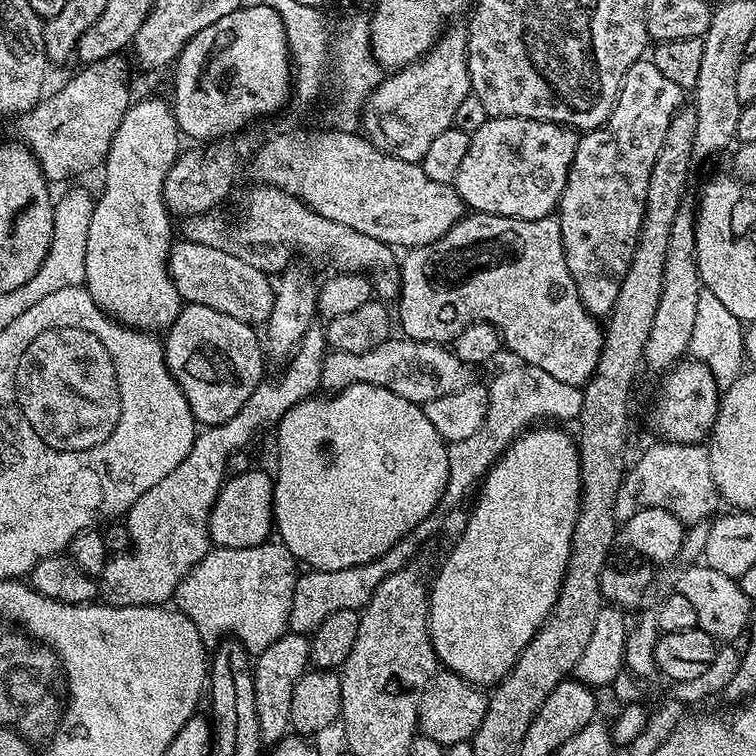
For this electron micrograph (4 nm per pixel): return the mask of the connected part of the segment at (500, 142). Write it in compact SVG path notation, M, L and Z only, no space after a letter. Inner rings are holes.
M493 116L477 132L471 133L471 138L466 159L462 161L462 166L458 166L454 187L472 212L537 220L557 211L560 195L566 186L568 167L576 153L578 136L573 129L567 124L555 124L550 120Z

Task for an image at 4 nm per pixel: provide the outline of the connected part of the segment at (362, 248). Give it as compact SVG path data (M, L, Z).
M268 184L252 186L240 204L240 217L237 218L236 224L224 224L223 218L216 215L215 211L211 211L205 212L202 216L187 217L183 221L183 239L198 242L202 246L214 246L214 250L226 250L226 254L234 254L234 258L242 258L242 262L250 262L250 266L258 266L258 270L269 274L279 274L289 267L288 248L296 248L298 255L305 256L309 260L307 261L309 265L325 264L326 267L332 268L328 270L336 274L358 272L367 276L372 281L373 293L381 301L392 302L399 297L402 264L392 245L378 242L378 238L370 238L370 234L362 234L350 226L342 226L342 222L322 218L322 214L302 203L297 196L283 192L281 188L272 188Z

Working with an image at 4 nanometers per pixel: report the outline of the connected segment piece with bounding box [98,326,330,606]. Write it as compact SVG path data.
M319 326L308 328L306 334L302 334L302 338L296 343L296 350L293 352L291 358L287 360L286 367L283 370L280 370L285 370L285 372L278 373L273 380L269 380L268 378L261 382L254 392L250 394L250 398L247 398L246 402L243 403L242 408L238 410L232 418L227 418L221 424L205 427L203 430L197 431L196 437L194 438L194 446L190 446L190 454L186 454L186 458L182 458L182 462L178 462L178 467L174 470L170 470L170 474L166 474L166 478L162 478L162 482L150 486L150 490L146 490L146 494L142 494L142 498L138 498L138 502L134 502L134 506L126 514L126 521L128 520L128 532L126 528L126 536L129 536L129 538L132 539L132 552L124 552L121 556L113 555L108 563L105 564L104 569L100 571L98 577L98 596L103 603L109 604L110 606L150 606L151 604L164 606L175 597L176 588L182 582L182 578L186 578L186 574L189 570L191 570L191 568L193 568L209 550L208 519L210 518L210 510L214 506L214 502L220 493L220 487L224 485L225 479L229 475L228 459L232 457L232 453L234 452L245 451L245 449L249 447L247 444L250 443L263 428L269 428L269 430L275 429L277 425L279 425L282 417L284 417L295 404L300 403L302 400L309 399L309 397L315 393L312 391L317 391L317 389L320 388L320 367L322 366L324 357L328 355L329 351L327 331L325 331L323 327L319 328Z

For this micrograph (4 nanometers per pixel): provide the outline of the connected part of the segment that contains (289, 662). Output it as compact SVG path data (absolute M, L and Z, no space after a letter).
M289 631L278 638L278 642L271 644L265 652L255 657L252 677L254 678L254 702L258 710L258 730L261 741L271 746L279 742L283 736L289 735L290 702L294 698L294 686L298 678L309 667L310 657L307 635L300 635Z

